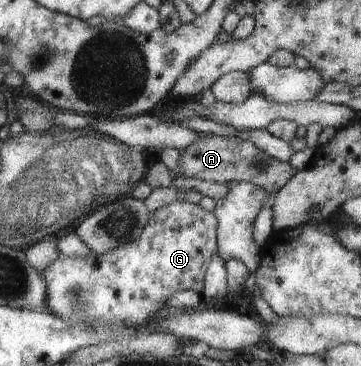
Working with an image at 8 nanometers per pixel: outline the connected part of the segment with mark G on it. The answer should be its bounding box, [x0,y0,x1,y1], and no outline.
[41,201,216,325]

